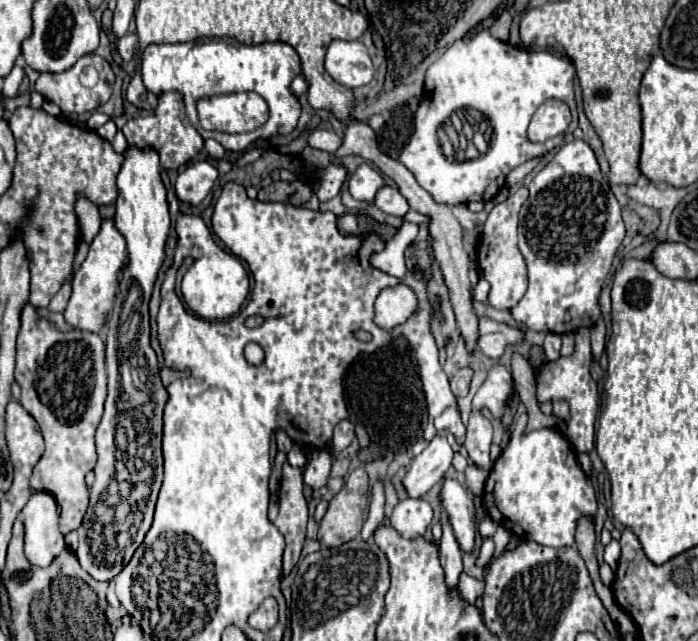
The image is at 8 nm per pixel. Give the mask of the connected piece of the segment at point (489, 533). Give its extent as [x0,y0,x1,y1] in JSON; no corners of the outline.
[478,515,499,539]

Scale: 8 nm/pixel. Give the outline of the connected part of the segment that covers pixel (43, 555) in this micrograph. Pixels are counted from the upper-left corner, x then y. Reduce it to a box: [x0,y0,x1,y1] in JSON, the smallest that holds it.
[22,492,66,566]

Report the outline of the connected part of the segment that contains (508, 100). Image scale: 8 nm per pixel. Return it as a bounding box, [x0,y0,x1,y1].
[399,32,578,204]

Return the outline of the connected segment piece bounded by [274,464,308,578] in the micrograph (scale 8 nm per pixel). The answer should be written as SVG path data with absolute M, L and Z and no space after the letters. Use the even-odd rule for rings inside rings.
M284 464L282 488L280 488L280 514L274 520L274 526L284 534L284 540L286 540L286 550L282 560L282 578L286 578L296 566L304 538L306 538L308 506L302 490L304 490L302 470L290 464Z

